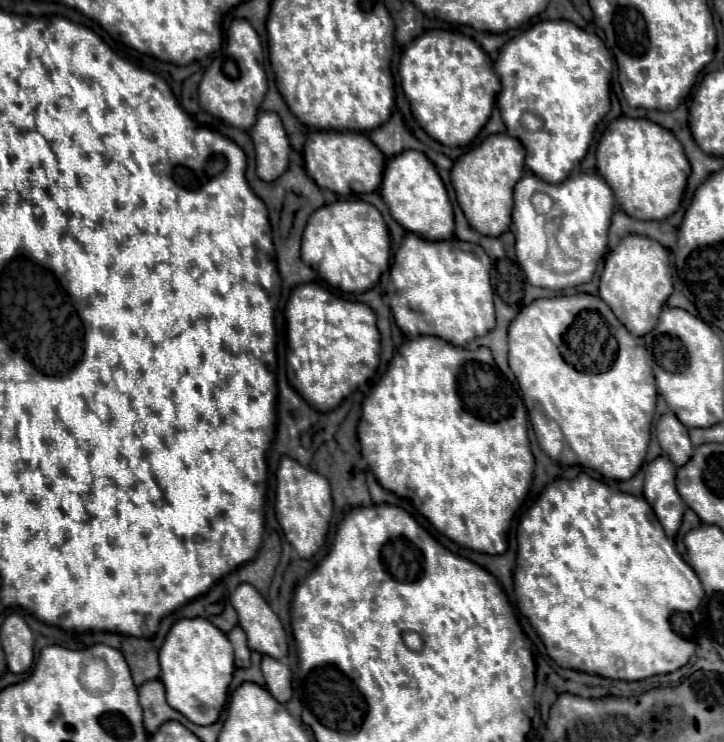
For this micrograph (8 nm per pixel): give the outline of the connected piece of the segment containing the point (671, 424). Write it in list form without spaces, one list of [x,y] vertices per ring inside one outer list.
[[[665,413],[657,421],[657,439],[663,449],[663,453],[675,463],[685,465],[693,455],[693,445],[687,435],[687,427],[675,417],[675,413]]]

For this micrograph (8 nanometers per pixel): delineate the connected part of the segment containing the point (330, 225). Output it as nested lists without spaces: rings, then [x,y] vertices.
[[[349,199],[323,205],[317,209],[303,231],[301,259],[311,265],[319,277],[347,293],[363,293],[371,289],[389,267],[389,231],[381,213],[365,201]]]

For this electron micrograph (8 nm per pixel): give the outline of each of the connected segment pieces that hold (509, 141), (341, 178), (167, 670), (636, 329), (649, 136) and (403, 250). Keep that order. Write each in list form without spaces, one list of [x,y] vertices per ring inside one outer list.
[[[505,133],[489,135],[475,149],[455,159],[451,169],[451,185],[457,193],[457,203],[463,209],[469,225],[487,237],[499,237],[511,225],[513,187],[523,175],[525,149],[519,139]]]
[[[311,131],[303,145],[305,173],[321,187],[337,195],[369,193],[381,183],[385,157],[363,133],[351,131]]]
[[[179,619],[159,649],[159,663],[159,679],[167,689],[167,703],[195,725],[215,723],[227,701],[227,687],[235,671],[233,649],[227,635],[207,619]]]
[[[625,235],[619,245],[607,255],[599,281],[599,297],[611,307],[617,319],[631,335],[647,335],[657,325],[657,317],[667,297],[673,293],[669,273],[669,253],[657,241],[645,235]]]
[[[617,117],[597,143],[597,171],[611,185],[617,205],[635,219],[665,219],[681,203],[691,165],[677,137],[649,119]]]
[[[407,233],[391,265],[391,281],[397,289],[397,295],[395,295],[397,303],[391,305],[395,323],[405,335],[411,335],[411,337],[435,335],[457,347],[463,347],[477,337],[483,337],[495,327],[493,287],[491,287],[489,269],[491,269],[491,259],[475,243],[465,243],[455,237],[447,241],[427,241],[417,237],[415,233]]]

